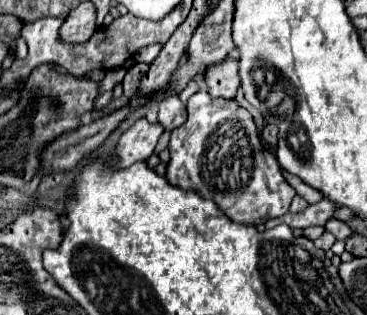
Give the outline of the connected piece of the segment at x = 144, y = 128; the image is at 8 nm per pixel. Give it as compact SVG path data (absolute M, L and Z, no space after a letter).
M138 119L126 133L120 137L120 145L116 147L118 167L130 167L136 161L144 161L154 153L154 147L164 133L160 123L148 123L146 119Z

